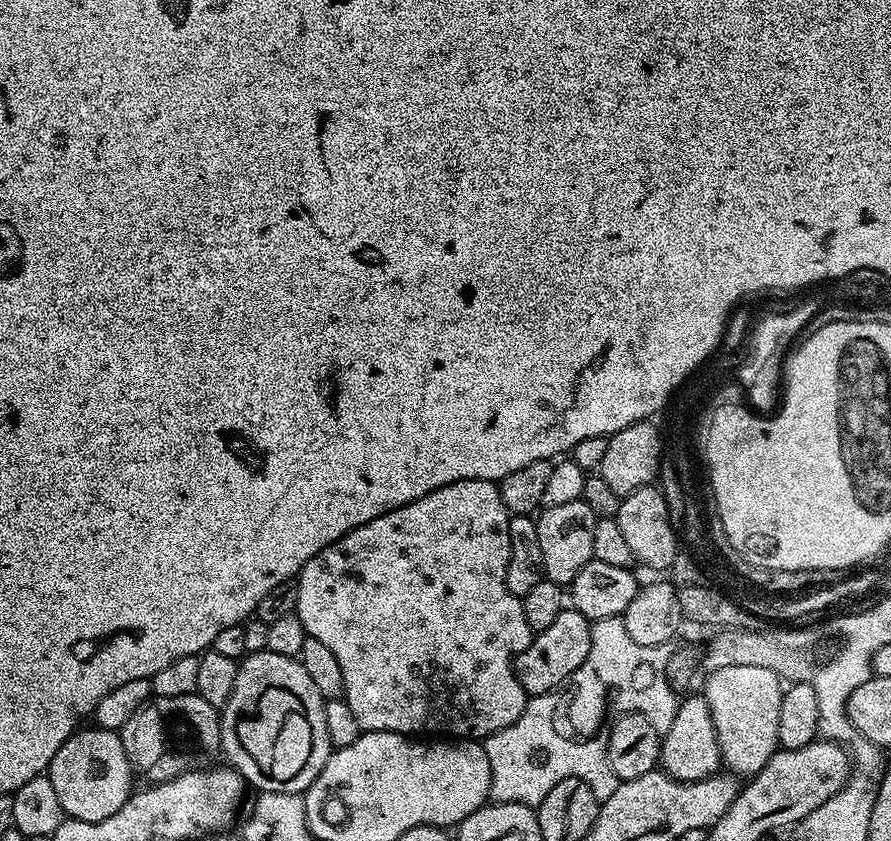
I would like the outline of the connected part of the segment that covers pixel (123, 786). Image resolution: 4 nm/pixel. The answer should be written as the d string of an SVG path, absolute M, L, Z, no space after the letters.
M99 726L81 727L54 754L47 777L54 782L58 802L62 802L65 817L82 822L102 822L110 814L118 814L134 791L134 769L126 758L119 731Z

